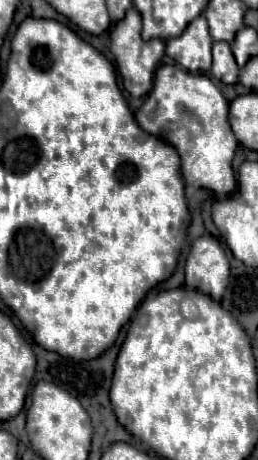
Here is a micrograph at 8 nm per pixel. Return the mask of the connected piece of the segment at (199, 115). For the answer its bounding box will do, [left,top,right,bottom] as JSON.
[137,65,237,193]

